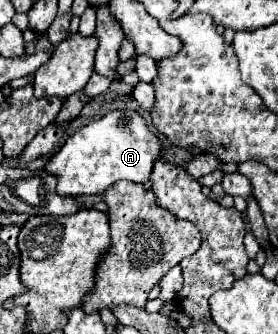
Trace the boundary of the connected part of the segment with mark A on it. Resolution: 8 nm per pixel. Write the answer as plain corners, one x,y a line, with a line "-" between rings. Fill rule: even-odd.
114,110
72,134
54,154
54,158
44,166
44,170
58,176
58,194
102,194
118,180
144,184
154,168
154,160
158,160
162,154
162,142
136,110

